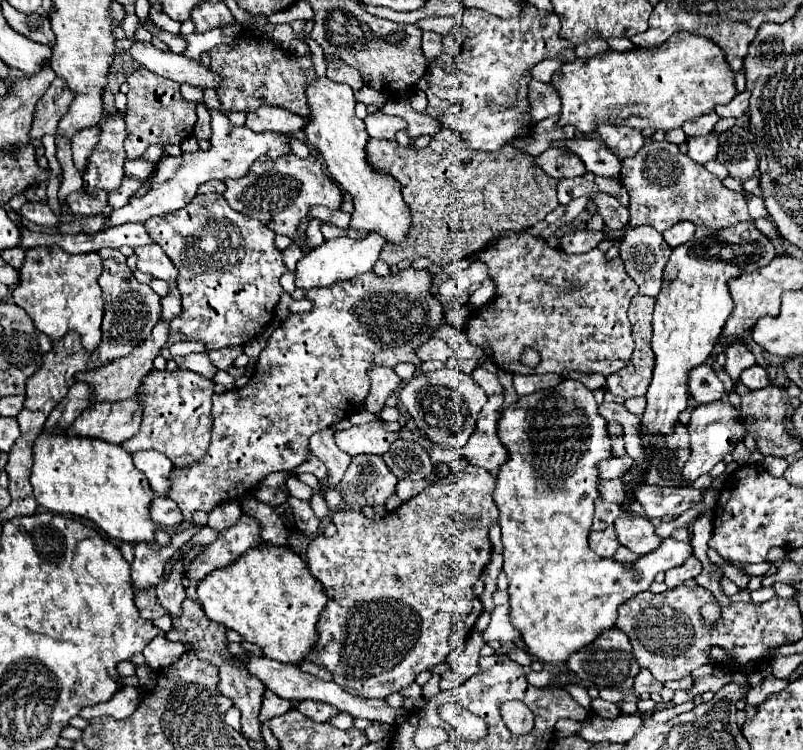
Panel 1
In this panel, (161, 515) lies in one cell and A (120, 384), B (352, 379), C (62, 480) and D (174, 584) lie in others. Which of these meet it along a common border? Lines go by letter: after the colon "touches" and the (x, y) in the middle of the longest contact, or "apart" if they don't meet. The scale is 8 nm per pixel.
A: apart
B: touches (177, 507)
C: touches (149, 513)
D: apart

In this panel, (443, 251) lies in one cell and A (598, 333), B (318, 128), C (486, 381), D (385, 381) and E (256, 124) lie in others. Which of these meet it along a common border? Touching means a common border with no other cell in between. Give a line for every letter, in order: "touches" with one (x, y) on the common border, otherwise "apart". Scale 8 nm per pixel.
A: touches (499, 237)
B: touches (387, 173)
C: apart
D: apart
E: apart

